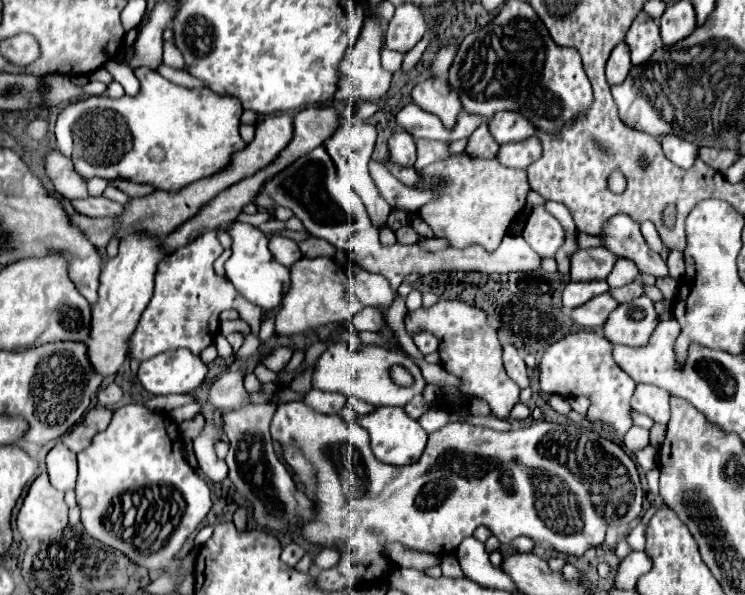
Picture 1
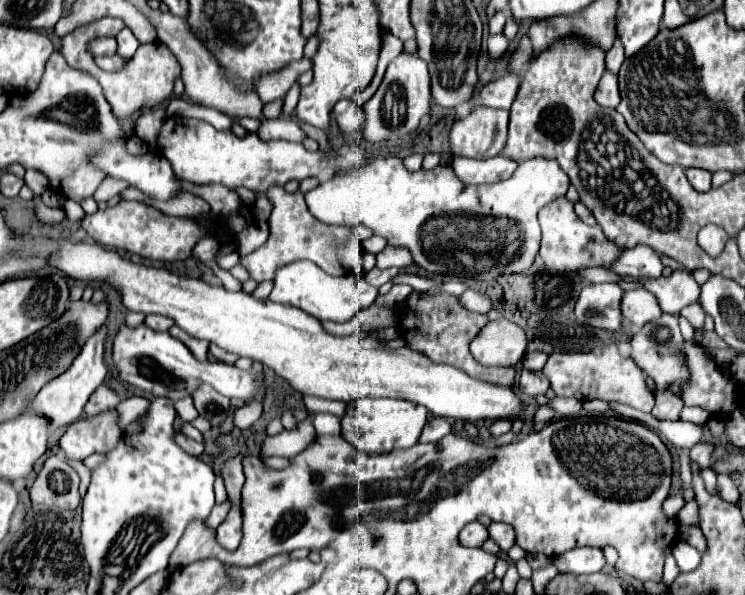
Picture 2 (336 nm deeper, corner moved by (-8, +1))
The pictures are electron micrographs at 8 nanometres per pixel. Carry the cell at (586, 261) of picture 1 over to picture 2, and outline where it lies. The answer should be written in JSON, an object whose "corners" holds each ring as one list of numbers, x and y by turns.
{"corners":[[684,267,672,271,672,275,656,277,656,279,636,279,646,291,650,291,664,313,678,315,682,307,698,301,700,287,694,281,692,273]]}

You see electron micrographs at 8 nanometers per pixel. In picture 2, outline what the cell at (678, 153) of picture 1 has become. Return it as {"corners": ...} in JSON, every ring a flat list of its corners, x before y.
{"corners":[[690,167,690,169,686,169,686,177,696,191,708,191,712,185,712,173,708,173,706,169]]}

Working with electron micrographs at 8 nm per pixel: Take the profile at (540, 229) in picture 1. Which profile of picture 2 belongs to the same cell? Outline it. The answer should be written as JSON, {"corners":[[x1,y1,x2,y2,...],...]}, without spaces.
{"corners":[[566,195,554,199,552,203,548,203,546,207,540,209,538,213,540,219,540,227,542,227,542,247,540,247,540,257,544,259,544,263,548,267,554,267,558,271,574,271,580,267,608,267,612,263,612,259,616,259,614,255,620,255,620,247,612,245,612,241,608,241,602,233,602,229,598,225,590,227,584,225,576,213,572,203,566,199]]}

